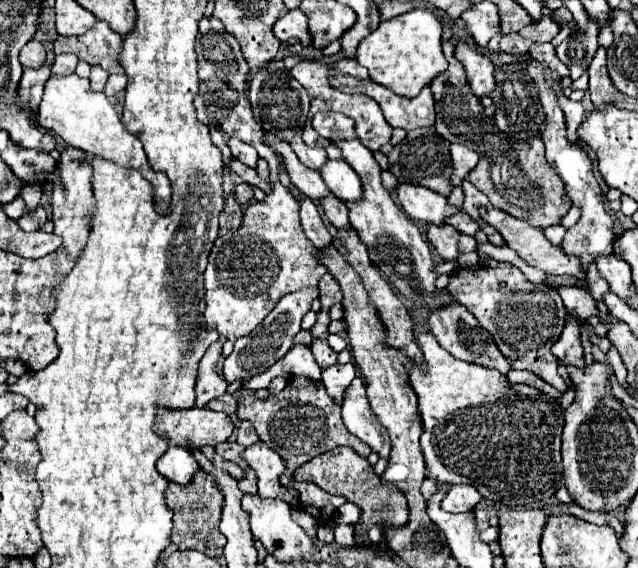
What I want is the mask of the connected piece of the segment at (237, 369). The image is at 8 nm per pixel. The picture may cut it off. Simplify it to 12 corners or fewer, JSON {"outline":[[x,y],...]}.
{"outline":[[316,287],[284,295],[224,359],[246,383],[290,351]]}

